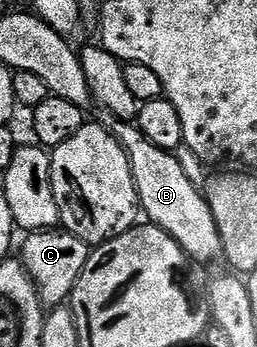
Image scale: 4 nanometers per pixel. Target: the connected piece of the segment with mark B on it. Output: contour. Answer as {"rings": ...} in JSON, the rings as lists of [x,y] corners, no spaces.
{"rings":[[[111,120],[108,128],[130,157],[130,170],[134,185],[138,188],[138,204],[141,212],[148,216],[149,224],[158,225],[186,252],[193,262],[206,261],[213,253],[222,253],[220,233],[206,202],[203,190],[180,167],[177,156],[169,149],[156,147],[152,139],[144,139],[137,124]]]}

